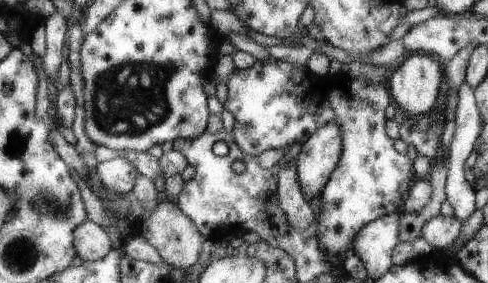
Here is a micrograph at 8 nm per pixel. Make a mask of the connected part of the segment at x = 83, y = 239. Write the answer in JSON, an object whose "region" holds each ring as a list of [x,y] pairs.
{"region":[[[87,220],[74,231],[74,248],[82,261],[99,260],[113,249],[103,228]]]}

